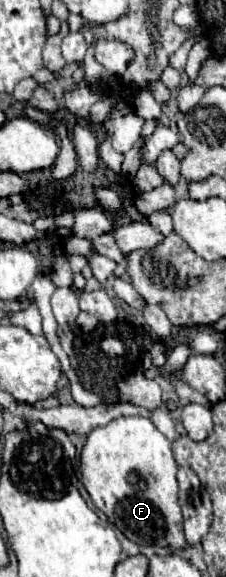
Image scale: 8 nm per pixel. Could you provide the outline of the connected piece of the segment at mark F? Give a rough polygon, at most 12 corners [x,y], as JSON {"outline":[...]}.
{"outline":[[143,416],[81,450],[93,504],[139,546],[189,546],[171,442]]}

